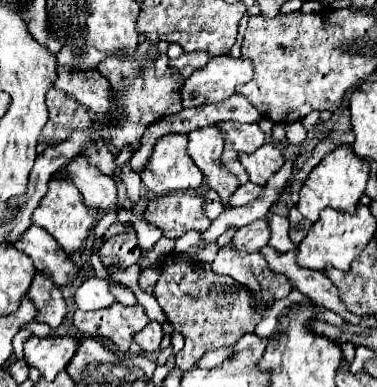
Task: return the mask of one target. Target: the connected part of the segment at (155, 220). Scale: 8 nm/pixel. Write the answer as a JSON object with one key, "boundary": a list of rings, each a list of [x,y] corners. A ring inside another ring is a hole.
{"boundary":[[[171,193],[149,201],[143,219],[155,225],[169,239],[179,239],[187,231],[205,231],[211,221],[203,215],[203,197],[191,193]]]}

